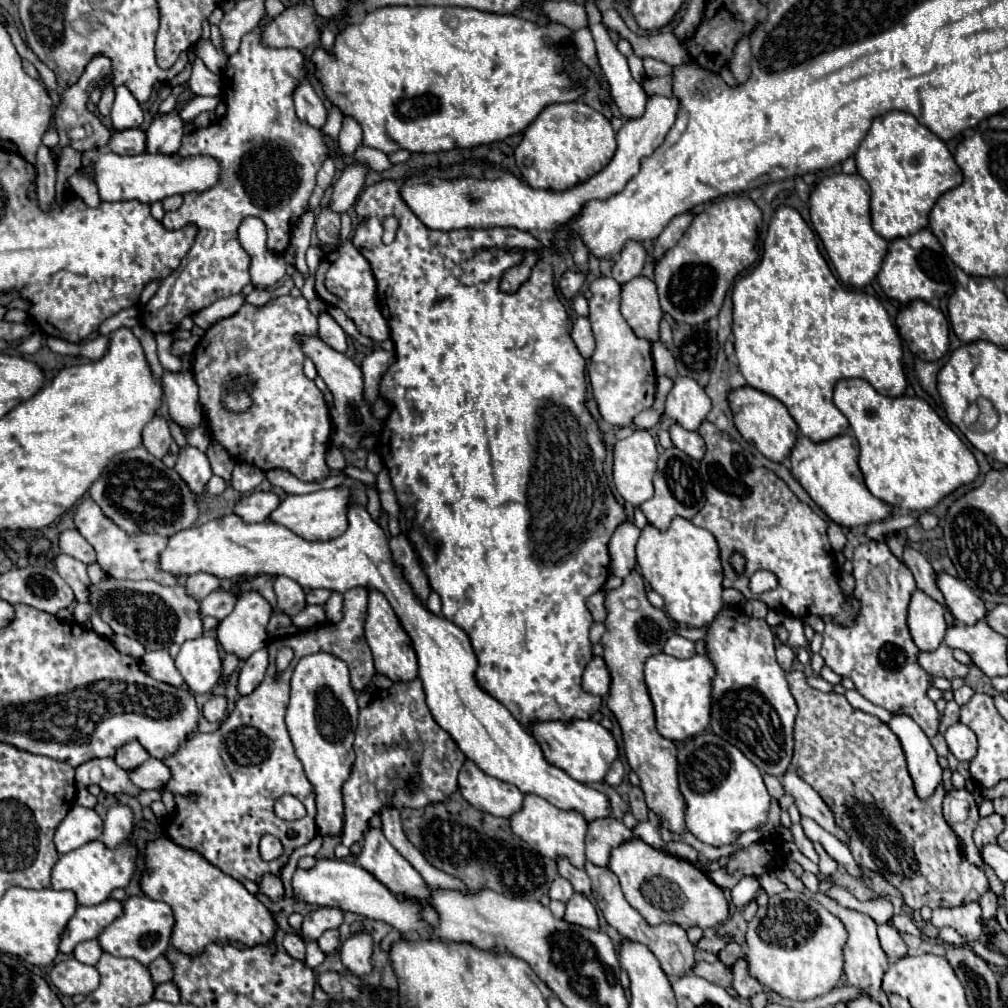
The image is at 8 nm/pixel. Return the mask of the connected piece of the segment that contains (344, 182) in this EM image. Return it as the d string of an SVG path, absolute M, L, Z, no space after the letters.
M354 162L344 169L342 176L332 187L334 191L332 191L330 203L332 203L334 211L344 213L344 211L348 211L348 207L354 205L358 193L363 189L364 179L368 172L369 168L359 162Z

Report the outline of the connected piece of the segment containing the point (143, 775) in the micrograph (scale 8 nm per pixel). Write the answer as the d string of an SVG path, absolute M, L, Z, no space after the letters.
M150 757L148 763L140 765L136 771L130 771L130 779L140 787L140 789L162 789L170 781L172 771L168 765L164 765L160 759Z

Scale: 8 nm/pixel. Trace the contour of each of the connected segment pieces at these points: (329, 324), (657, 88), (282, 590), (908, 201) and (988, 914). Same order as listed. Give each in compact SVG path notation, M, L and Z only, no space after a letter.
M322 313L322 315L318 317L318 325L320 325L318 337L320 337L328 347L332 347L334 351L346 353L346 349L348 349L348 345L346 345L346 333L344 333L342 327L330 317L330 313Z
M672 75L662 77L649 77L643 84L644 91L648 96L658 94L672 97L673 77Z
M276 577L274 581L274 591L278 595L278 611L284 611L288 615L296 615L306 607L306 599L304 599L304 591L302 587L290 579L290 577Z
M888 111L872 121L856 153L856 167L872 191L870 207L874 231L886 241L926 229L928 213L938 197L964 181L946 143L904 111Z
M988 891L988 895L984 895L984 897L980 899L980 907L982 907L982 921L996 919L998 903L996 903L996 895L994 895L992 891Z

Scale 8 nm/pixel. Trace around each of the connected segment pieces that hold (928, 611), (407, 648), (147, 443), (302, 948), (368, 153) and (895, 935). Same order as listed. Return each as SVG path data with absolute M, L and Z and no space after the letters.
M914 591L908 607L908 627L920 651L936 651L946 635L944 607L922 591Z
M370 589L370 599L368 599L368 617L366 617L366 641L372 649L372 657L374 657L374 667L378 673L386 675L390 681L398 683L398 681L412 681L418 675L418 661L416 661L416 653L410 645L410 637L408 633L402 629L398 617L394 615L390 603L386 601L386 597L380 591Z
M156 415L142 431L142 437L144 437L144 447L148 449L150 455L154 455L156 459L162 459L168 455L168 449L170 449L170 443L172 443L172 435L170 435L170 429L168 429L168 423Z
M298 933L284 937L284 949L288 951L290 957L294 957L298 961L304 961L304 957L306 957L306 945Z
M360 147L360 149L356 151L354 159L368 163L368 167L374 169L374 171L386 171L386 169L392 167L392 163L390 163L390 159L388 159L386 153L376 151L376 149L370 149L370 147Z
M878 925L878 937L880 937L880 945L886 951L886 955L896 961L902 959L904 955L908 955L908 947L902 941L898 929L890 927L890 925Z

